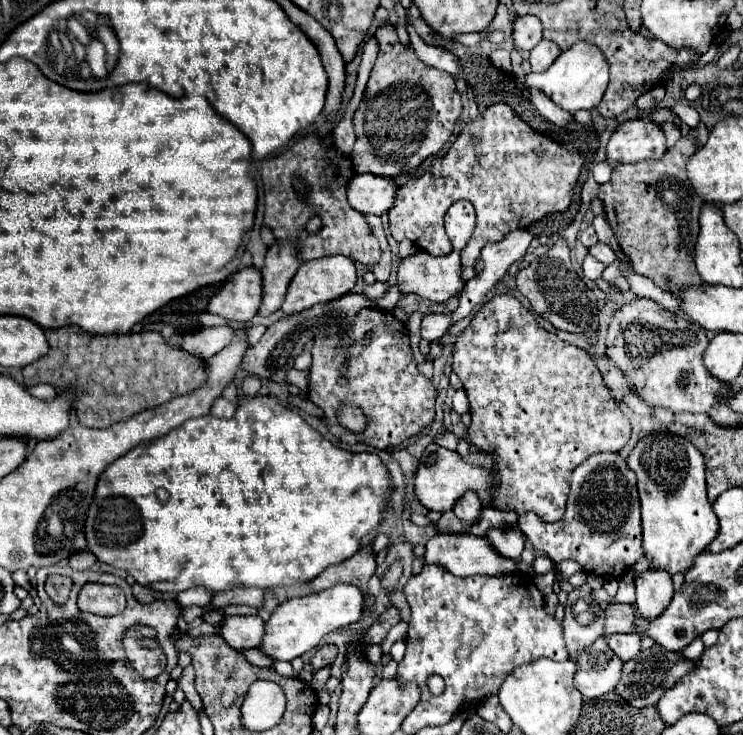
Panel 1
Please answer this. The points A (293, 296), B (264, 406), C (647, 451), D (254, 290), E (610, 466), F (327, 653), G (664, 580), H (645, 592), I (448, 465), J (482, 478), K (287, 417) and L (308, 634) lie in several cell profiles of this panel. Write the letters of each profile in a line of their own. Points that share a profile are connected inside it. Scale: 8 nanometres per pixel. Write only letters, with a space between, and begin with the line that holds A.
A
B K
C
D
E
F
G H
I J
L

